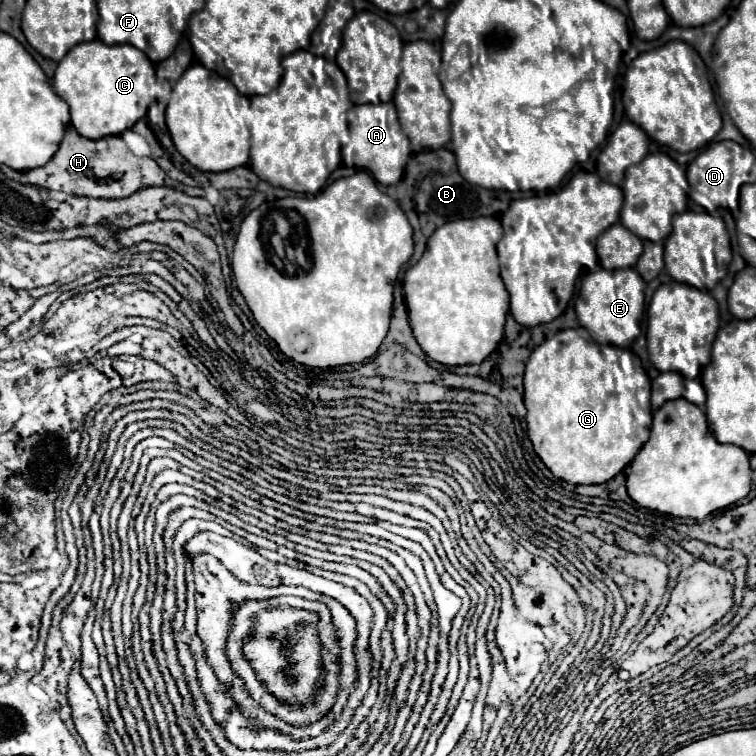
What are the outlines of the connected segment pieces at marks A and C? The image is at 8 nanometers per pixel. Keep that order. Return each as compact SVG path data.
M393 102L379 105L353 105L349 115L349 143L342 147L342 162L347 167L369 171L381 185L397 185L411 157L411 145L401 131Z
M95 39L89 43L79 43L59 61L59 67L55 69L53 77L53 89L61 99L67 101L71 109L71 125L77 129L79 135L85 135L87 139L121 135L145 117L149 103L155 99L155 65L143 51L133 45L105 45L103 41Z

